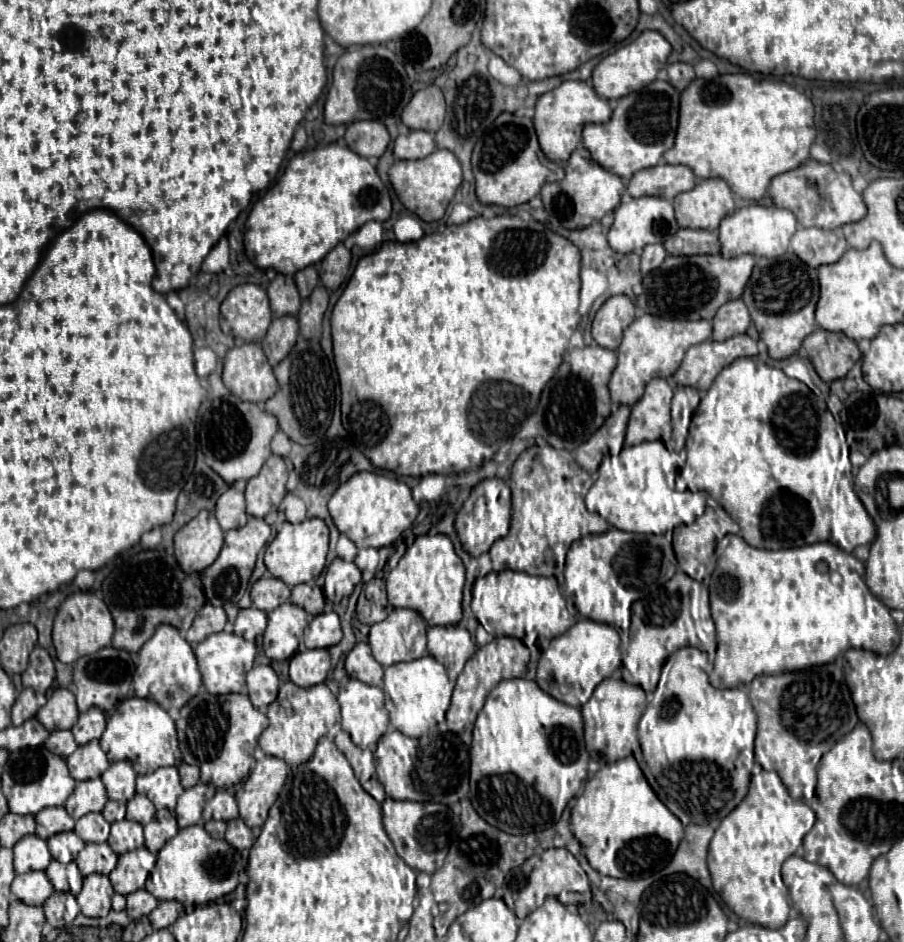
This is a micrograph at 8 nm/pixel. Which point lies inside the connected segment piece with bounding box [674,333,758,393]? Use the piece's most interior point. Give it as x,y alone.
704,361

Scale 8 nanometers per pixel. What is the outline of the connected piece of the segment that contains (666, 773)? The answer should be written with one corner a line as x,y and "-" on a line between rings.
680,651
670,671
664,699
658,703
652,699
640,719
638,739
644,759
660,785
658,799
684,825
698,823
716,829
746,797
756,735
756,713
748,693
750,683
714,689
708,683
708,673
694,665
690,657
684,659

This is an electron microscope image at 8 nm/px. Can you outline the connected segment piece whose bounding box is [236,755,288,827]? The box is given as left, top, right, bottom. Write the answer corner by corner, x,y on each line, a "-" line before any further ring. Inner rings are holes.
266,757
256,763
246,779
242,793
236,795
240,817
248,827
262,827
272,803
284,787
288,767
278,757

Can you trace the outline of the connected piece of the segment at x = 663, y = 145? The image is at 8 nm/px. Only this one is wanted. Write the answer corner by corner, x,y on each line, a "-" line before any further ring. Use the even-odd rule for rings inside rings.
654,81
648,87
618,99
614,115
608,123
584,127
584,147
590,151
592,159
614,171
618,177
632,177
636,171
658,165
660,157
674,145
678,129
680,93
668,81
-
670,99
672,99
672,119
670,119

